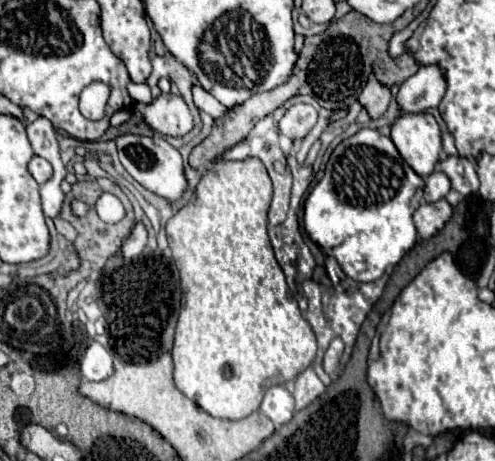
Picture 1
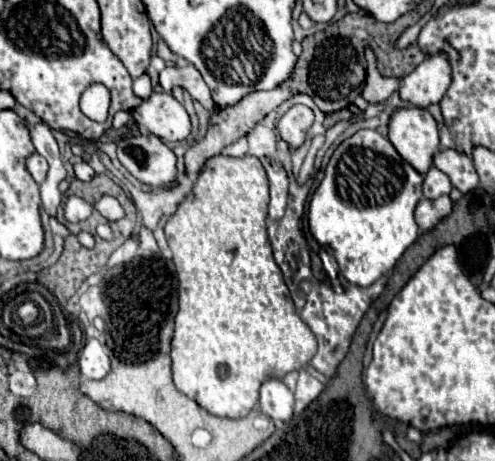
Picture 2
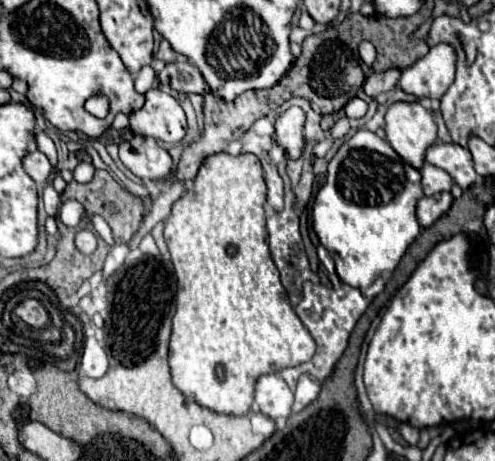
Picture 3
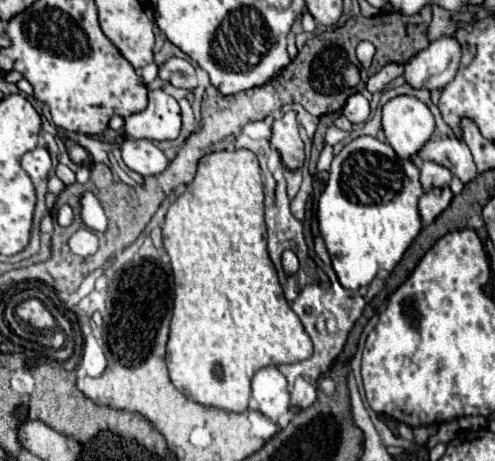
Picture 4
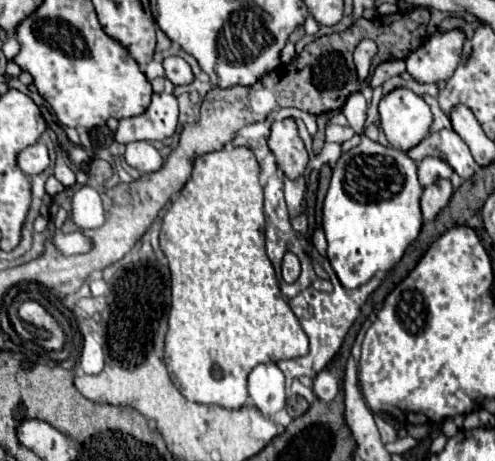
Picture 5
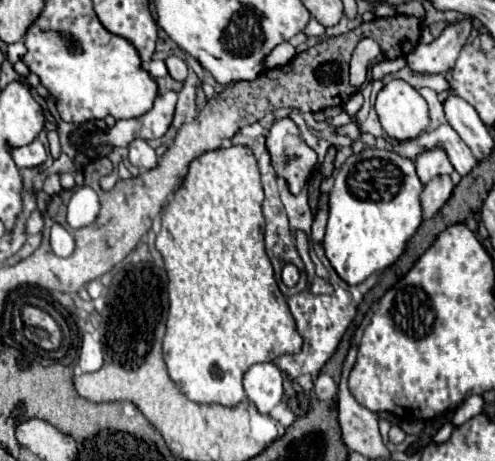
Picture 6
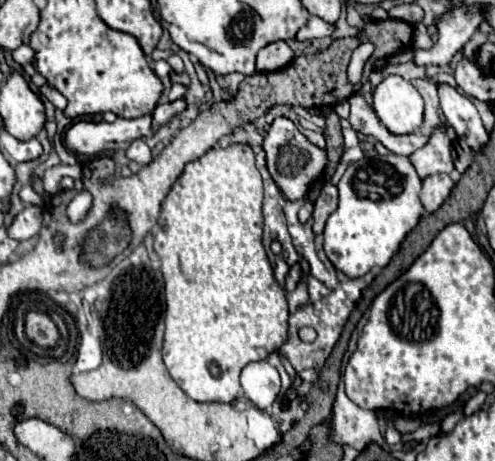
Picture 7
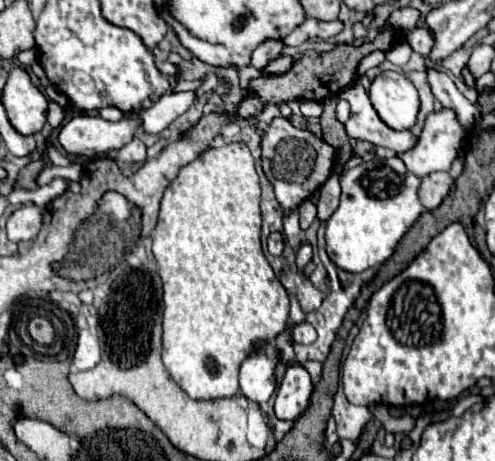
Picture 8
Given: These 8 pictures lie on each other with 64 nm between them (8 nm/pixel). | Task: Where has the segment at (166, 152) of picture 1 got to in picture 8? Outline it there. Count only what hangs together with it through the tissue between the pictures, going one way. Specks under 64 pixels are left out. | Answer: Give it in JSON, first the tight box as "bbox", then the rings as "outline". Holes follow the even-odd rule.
{"bbox":[106,138,146,162],"outline":[[[132,138],[120,150],[110,150],[106,154],[106,158],[120,160],[120,162],[144,162],[146,160],[146,146],[138,138]]]}

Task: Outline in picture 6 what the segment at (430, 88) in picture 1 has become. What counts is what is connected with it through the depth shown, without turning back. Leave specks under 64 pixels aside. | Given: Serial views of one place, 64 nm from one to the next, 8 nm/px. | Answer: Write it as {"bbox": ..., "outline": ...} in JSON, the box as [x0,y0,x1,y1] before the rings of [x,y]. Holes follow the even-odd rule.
{"bbox":[406,18,472,74],"outline":[[[464,18],[454,24],[448,24],[442,34],[432,44],[418,44],[408,56],[406,62],[414,72],[426,72],[426,74],[438,74],[448,72],[462,46],[466,44],[468,36],[472,32],[472,20]]]}

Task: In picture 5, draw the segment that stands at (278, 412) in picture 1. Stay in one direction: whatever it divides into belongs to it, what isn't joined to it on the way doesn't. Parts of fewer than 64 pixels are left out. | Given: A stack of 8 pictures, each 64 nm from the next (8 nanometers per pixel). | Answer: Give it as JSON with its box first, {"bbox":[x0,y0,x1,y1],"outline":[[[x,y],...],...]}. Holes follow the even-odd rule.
{"bbox":[248,364,286,416],"outline":[[[260,364],[248,376],[248,394],[254,406],[264,414],[272,416],[286,404],[284,374],[276,364]]]}

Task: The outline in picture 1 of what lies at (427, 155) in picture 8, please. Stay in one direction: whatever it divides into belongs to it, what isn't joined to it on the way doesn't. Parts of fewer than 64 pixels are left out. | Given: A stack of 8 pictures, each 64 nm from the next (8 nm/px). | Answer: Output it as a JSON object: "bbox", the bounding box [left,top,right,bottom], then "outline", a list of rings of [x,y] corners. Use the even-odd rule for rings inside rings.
{"bbox":[424,172,450,202],"outline":[[[432,172],[426,178],[426,186],[424,186],[424,200],[426,202],[436,202],[440,198],[444,198],[450,192],[450,180],[448,176],[444,176],[444,172]]]}

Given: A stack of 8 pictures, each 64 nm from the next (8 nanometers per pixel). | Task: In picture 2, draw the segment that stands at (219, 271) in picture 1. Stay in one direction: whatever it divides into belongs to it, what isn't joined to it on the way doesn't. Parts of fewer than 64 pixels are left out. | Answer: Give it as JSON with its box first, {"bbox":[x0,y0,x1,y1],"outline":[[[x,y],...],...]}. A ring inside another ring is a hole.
{"bbox":[164,156,316,418],"outline":[[[212,156],[192,192],[178,204],[164,226],[172,260],[180,280],[180,310],[171,341],[170,372],[176,388],[216,416],[242,418],[258,404],[258,388],[268,378],[304,368],[316,354],[316,338],[300,320],[284,284],[282,272],[272,258],[266,234],[268,178],[256,156]]]}

